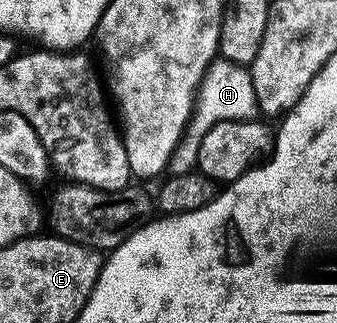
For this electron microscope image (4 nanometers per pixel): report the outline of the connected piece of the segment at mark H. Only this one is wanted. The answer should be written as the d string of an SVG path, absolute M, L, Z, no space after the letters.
M215 59L206 69L202 86L198 88L198 96L194 103L194 111L190 114L190 121L186 124L180 143L174 148L168 166L171 174L188 173L197 166L198 151L204 135L216 127L221 121L253 121L259 116L256 103L256 91L252 87L250 70L246 67L233 65L230 61Z

